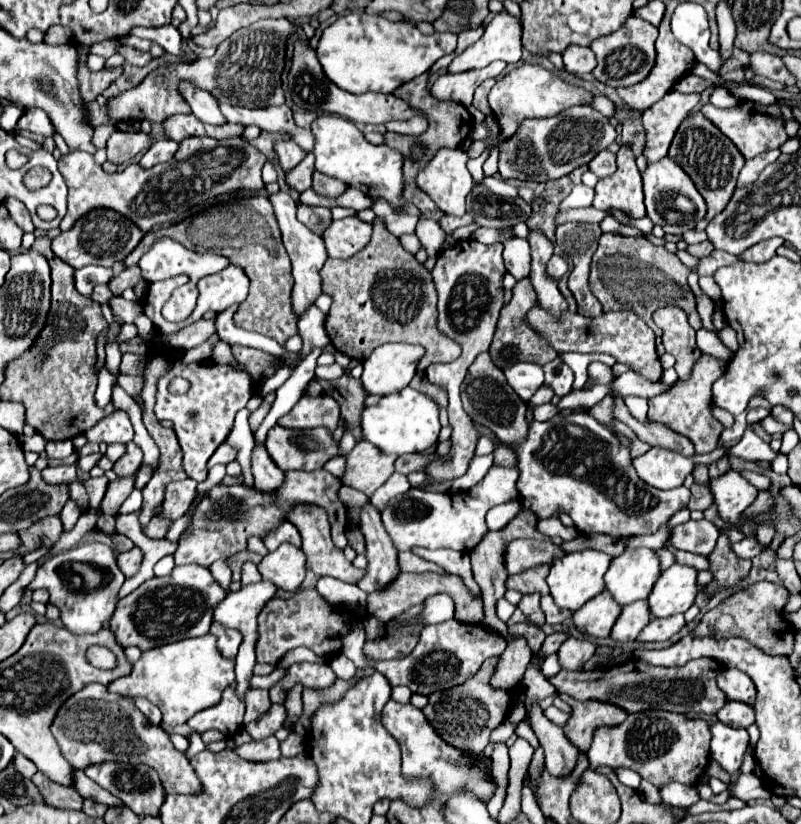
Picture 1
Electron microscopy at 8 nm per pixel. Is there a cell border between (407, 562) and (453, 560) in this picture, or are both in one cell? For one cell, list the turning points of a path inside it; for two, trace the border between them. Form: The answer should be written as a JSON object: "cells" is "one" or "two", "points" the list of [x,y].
{"cells":"two","points":[[411,550],[419,558],[438,564],[446,572],[449,572],[449,575]]}

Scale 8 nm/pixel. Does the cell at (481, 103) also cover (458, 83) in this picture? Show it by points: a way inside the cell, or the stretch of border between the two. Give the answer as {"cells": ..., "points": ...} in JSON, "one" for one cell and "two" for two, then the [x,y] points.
{"cells":"two","points":[[473,104],[474,93],[478,86],[480,86],[480,84],[482,84],[482,82],[485,82],[486,80],[495,79]]}

